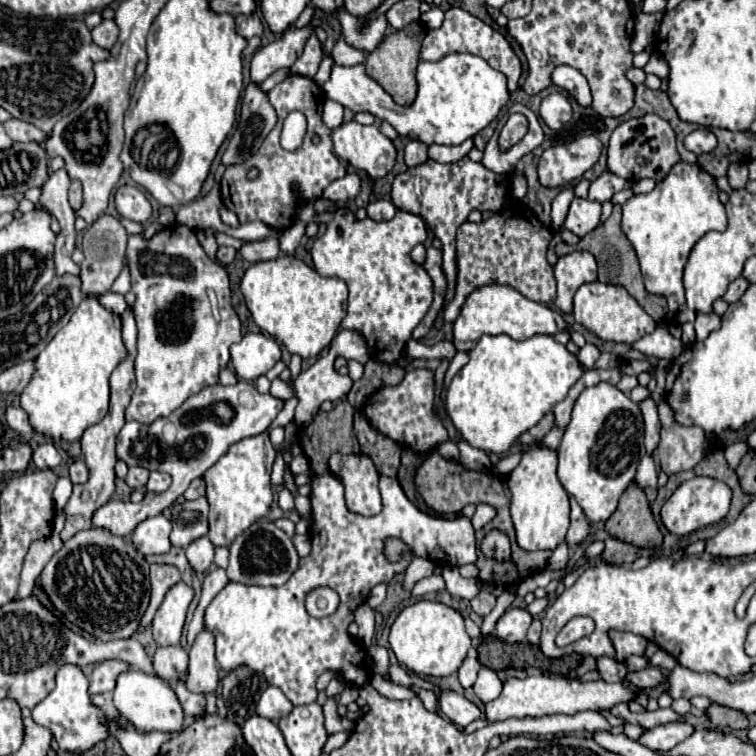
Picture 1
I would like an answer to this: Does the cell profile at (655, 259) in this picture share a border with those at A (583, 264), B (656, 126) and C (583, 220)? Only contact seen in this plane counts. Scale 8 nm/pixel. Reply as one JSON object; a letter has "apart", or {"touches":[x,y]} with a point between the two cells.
{"A":"apart","B":{"touches":[669,171]},"C":"apart"}

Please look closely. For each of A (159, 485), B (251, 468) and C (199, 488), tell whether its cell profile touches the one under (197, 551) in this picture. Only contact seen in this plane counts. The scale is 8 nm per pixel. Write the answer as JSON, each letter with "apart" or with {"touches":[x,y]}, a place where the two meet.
{"A":"apart","B":{"touches":[210,541]},"C":"apart"}

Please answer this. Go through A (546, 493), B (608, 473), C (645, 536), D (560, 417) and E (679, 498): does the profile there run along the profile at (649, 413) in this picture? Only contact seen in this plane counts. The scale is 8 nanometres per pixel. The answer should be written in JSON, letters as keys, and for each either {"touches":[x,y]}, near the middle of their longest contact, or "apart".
{"A":"apart","B":{"touches":[644,428]},"C":"apart","D":"apart","E":"apart"}

